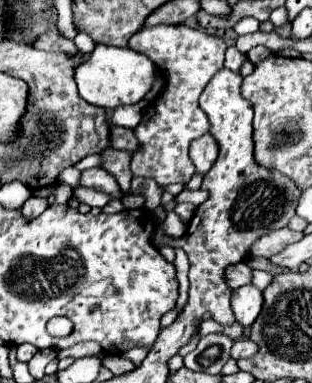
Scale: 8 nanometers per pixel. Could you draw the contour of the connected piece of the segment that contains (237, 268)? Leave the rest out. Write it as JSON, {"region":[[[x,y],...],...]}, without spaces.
{"region":[[[237,263],[233,267],[227,269],[227,283],[231,289],[237,289],[237,287],[243,287],[247,283],[251,283],[251,273],[253,269],[247,265],[247,263]]]}

